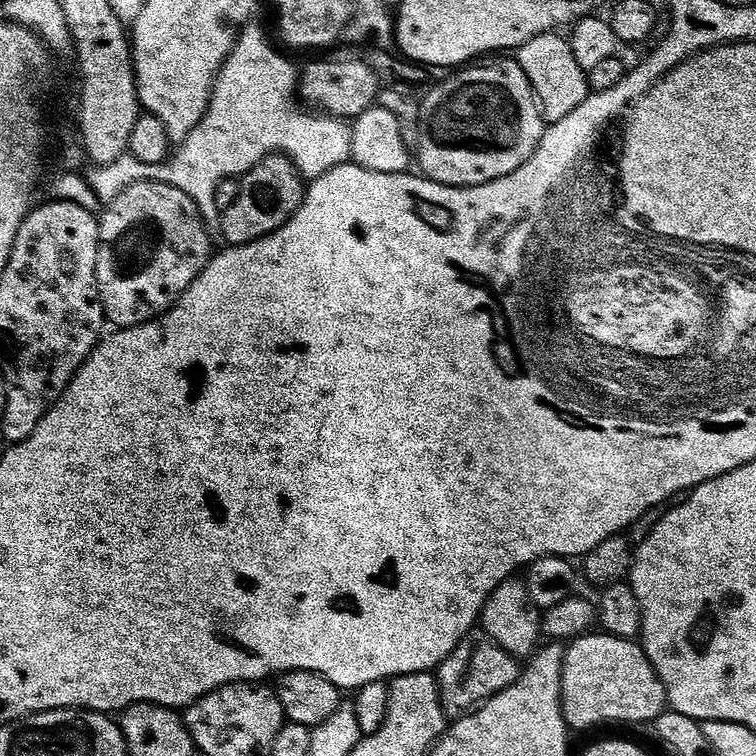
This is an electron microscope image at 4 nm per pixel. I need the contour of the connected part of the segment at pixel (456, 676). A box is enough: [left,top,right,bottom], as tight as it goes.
[438,630,522,718]

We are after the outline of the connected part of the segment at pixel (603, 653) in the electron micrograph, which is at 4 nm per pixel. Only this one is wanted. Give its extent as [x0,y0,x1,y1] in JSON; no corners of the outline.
[560,634,666,729]

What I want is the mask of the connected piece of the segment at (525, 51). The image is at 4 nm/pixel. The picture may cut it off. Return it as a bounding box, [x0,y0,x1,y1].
[518,32,590,124]

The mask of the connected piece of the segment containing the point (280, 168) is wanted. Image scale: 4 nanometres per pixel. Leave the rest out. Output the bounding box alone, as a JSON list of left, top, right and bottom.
[220,156,305,246]

